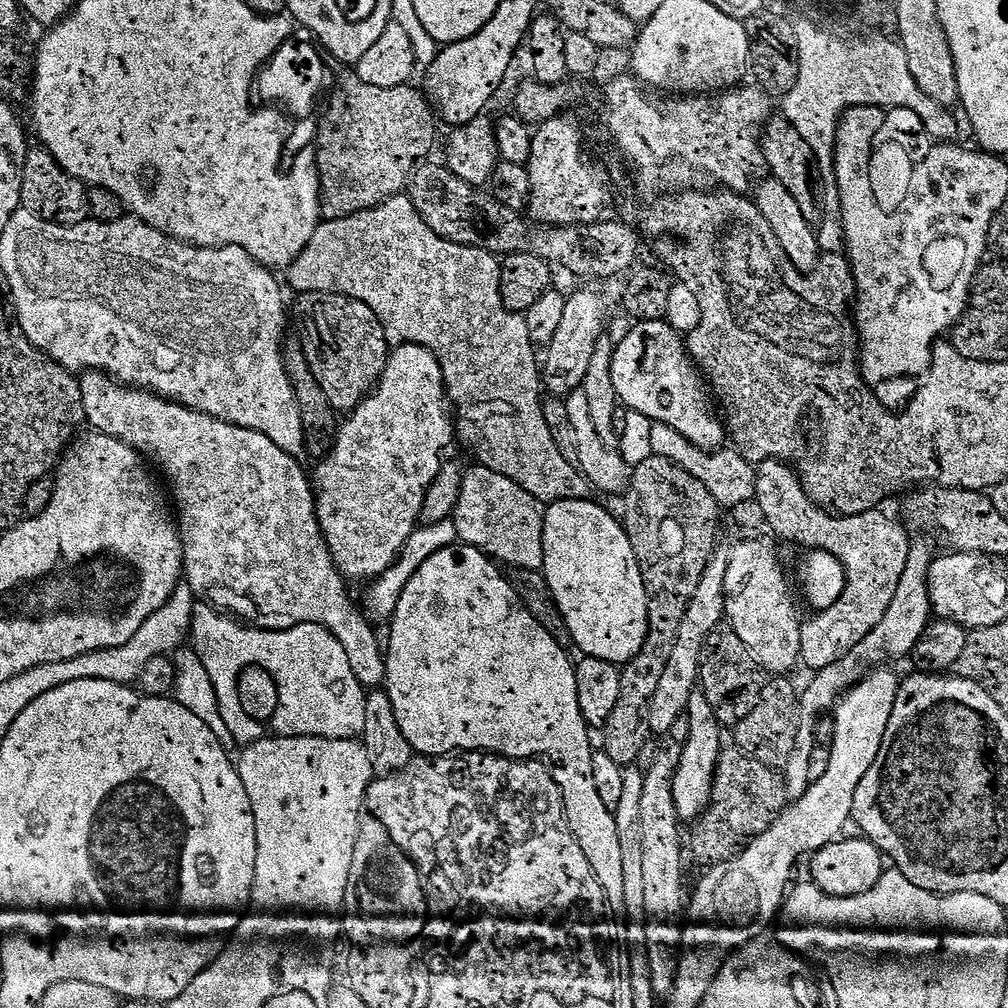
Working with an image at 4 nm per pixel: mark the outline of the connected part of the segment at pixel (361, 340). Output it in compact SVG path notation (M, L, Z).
M302 292L295 297L297 310L296 328L300 331L300 348L304 360L310 366L322 394L326 394L329 409L346 414L364 401L376 386L384 372L384 363L388 361L390 345L384 337L382 326L368 306L348 296L339 296L333 292Z

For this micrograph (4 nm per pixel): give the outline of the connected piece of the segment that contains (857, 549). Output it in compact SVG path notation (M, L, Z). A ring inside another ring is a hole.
M898 523L892 528L892 540L888 540L888 544L880 544L880 540L860 540L860 544L848 544L852 552L837 552L836 558L844 566L846 586L842 590L842 598L821 611L817 620L803 621L800 630L803 667L819 670L837 664L882 622L886 610L890 610L890 602L894 600L894 590L898 588L904 559L908 556L910 539L904 532L905 529Z

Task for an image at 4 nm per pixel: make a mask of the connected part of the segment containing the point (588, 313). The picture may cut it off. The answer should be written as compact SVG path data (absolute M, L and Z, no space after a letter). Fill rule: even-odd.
M576 292L564 304L556 333L548 344L548 357L542 360L542 384L556 396L567 398L577 391L590 370L590 360L594 355L596 343L606 332L604 304L592 292Z

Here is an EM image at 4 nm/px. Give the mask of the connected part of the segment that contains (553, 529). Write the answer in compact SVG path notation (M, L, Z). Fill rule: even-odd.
M592 498L554 500L543 509L543 514L542 575L556 604L559 619L564 619L573 642L581 648L584 656L593 656L617 666L629 663L645 651L644 635L650 632L650 600L648 589L637 571L630 538L624 532L621 521L615 515L612 517L602 505L595 504Z

